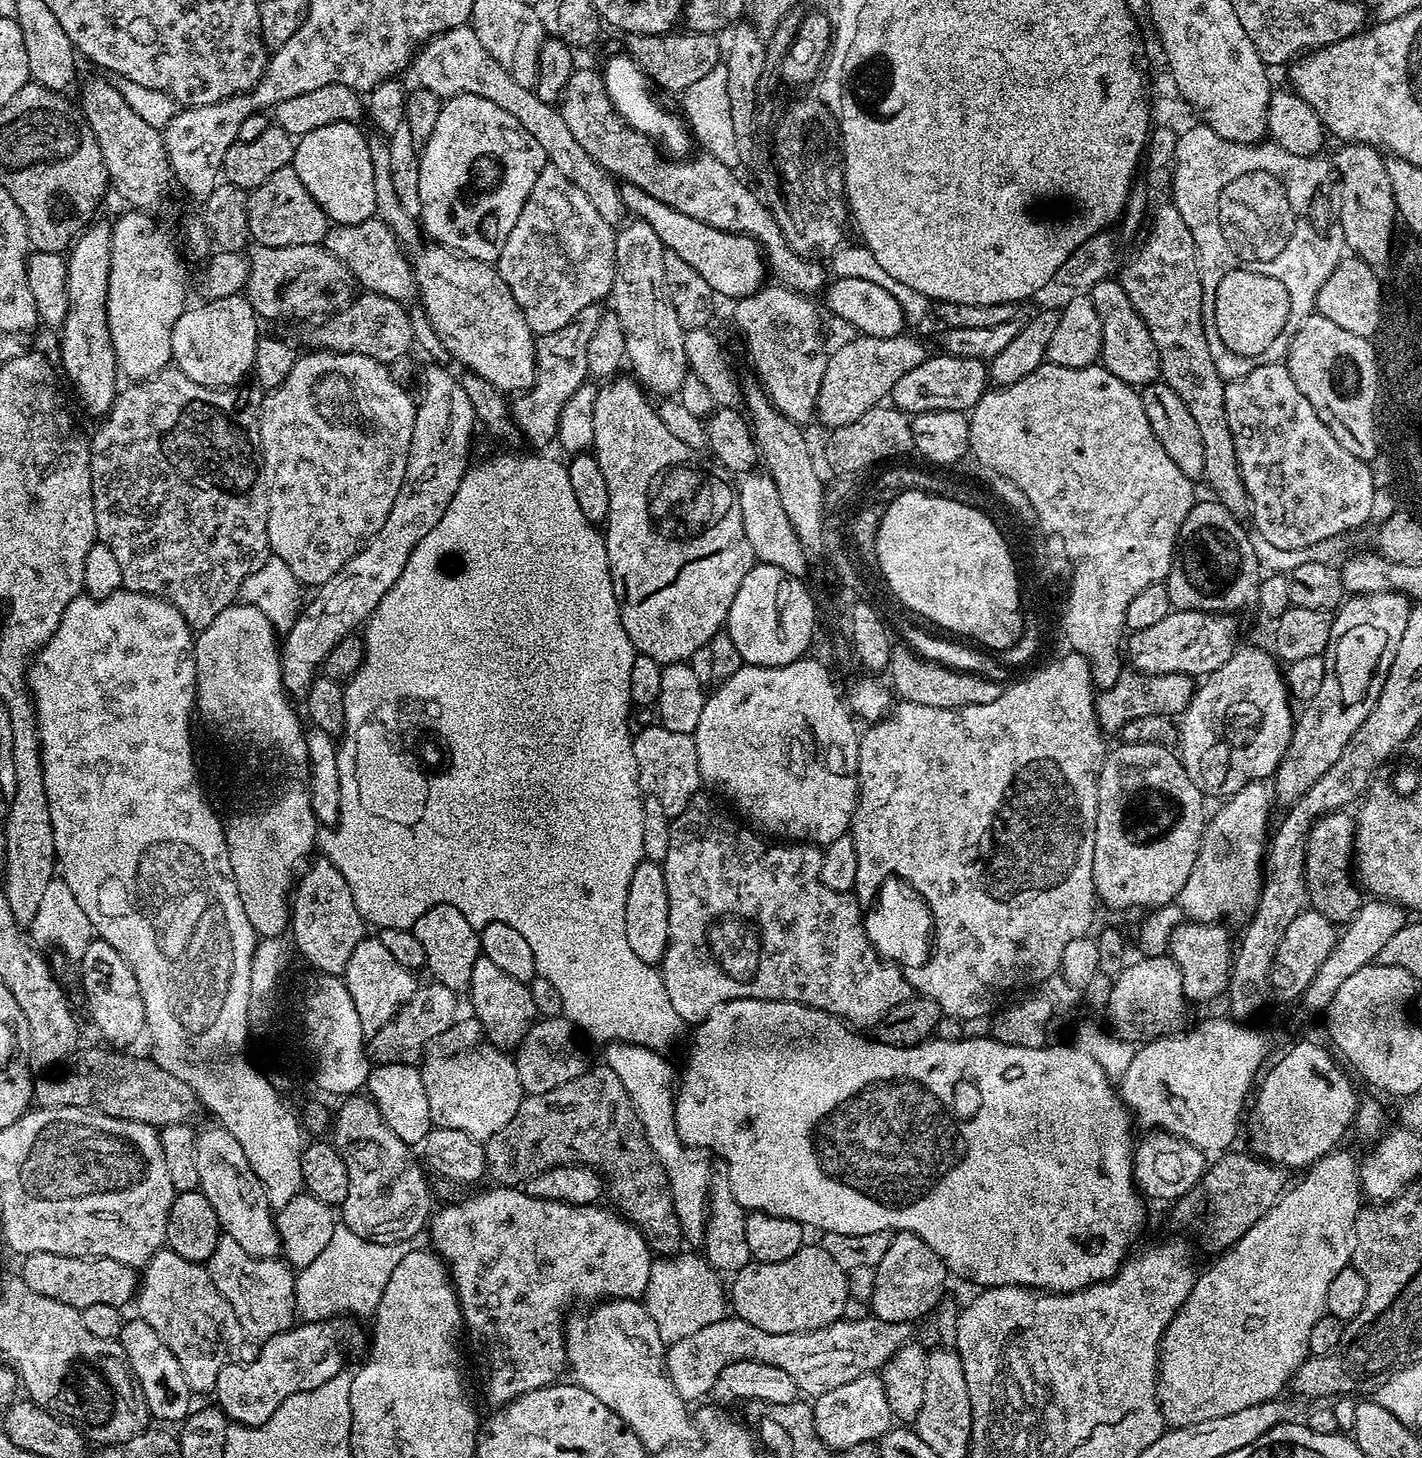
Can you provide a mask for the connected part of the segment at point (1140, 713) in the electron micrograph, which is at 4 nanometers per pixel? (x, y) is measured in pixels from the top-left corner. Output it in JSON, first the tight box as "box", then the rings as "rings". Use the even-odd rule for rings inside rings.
{"box":[1095,671,1193,733],"rings":[[[1121,671],[1118,682],[1114,682],[1114,686],[1103,689],[1095,697],[1096,721],[1100,723],[1101,729],[1105,733],[1119,733],[1132,719],[1143,718],[1146,715],[1175,717],[1177,714],[1183,713],[1188,706],[1188,701],[1192,699],[1193,677],[1178,672],[1148,676],[1142,671],[1129,671]]]}

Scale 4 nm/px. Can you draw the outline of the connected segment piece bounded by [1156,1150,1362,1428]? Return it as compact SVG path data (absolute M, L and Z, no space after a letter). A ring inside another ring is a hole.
M1333 1150L1321 1160L1317 1160L1303 1173L1304 1180L1300 1180L1285 1191L1276 1204L1259 1222L1251 1228L1227 1252L1217 1255L1216 1260L1208 1270L1195 1279L1186 1302L1172 1316L1164 1335L1160 1337L1158 1349L1158 1379L1156 1381L1156 1395L1160 1401L1160 1411L1164 1413L1165 1421L1169 1425L1181 1428L1190 1426L1194 1422L1206 1422L1206 1418L1222 1418L1222 1414L1234 1414L1237 1410L1243 1410L1246 1406L1254 1406L1258 1402L1275 1400L1280 1392L1296 1374L1296 1369L1305 1363L1309 1355L1308 1339L1310 1329L1318 1318L1326 1312L1326 1290L1330 1290L1330 1281L1343 1268L1349 1267L1352 1259L1352 1241L1356 1231L1356 1215L1362 1207L1362 1185L1358 1179L1358 1164L1351 1160L1341 1150Z

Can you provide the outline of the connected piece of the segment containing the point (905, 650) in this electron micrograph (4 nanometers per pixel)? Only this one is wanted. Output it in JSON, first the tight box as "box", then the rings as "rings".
{"box":[886,642,1005,708],"rings":[[[904,642],[893,643],[886,672],[887,675],[892,675],[891,687],[900,700],[918,702],[922,706],[938,706],[939,708],[982,706],[986,702],[994,702],[994,698],[1001,696],[1005,690],[1003,683],[976,675],[973,671],[956,671],[926,660]]]}

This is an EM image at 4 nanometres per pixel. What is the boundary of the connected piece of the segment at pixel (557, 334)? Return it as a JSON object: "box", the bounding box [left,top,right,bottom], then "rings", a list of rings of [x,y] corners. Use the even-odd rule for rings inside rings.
{"box":[514,304,605,441],"rings":[[[591,304],[582,310],[562,330],[554,330],[550,334],[539,337],[536,341],[536,382],[532,388],[523,394],[517,395],[514,402],[524,408],[520,412],[520,419],[524,425],[519,431],[536,432],[536,441],[544,440],[549,436],[551,441],[556,440],[558,430],[558,418],[562,414],[562,406],[589,379],[589,352],[591,350],[591,339],[598,330],[600,320],[604,316],[605,309],[600,304]]]}

